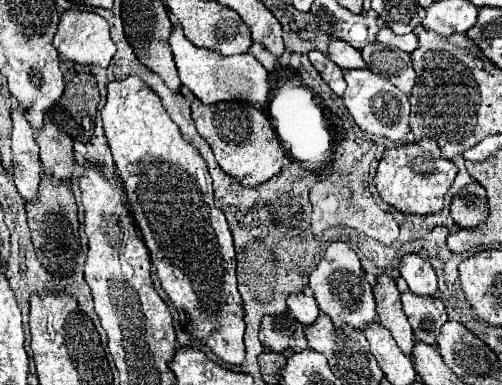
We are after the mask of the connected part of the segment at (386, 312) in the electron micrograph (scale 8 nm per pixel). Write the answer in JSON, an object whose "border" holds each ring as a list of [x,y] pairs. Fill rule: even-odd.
{"border":[[[381,273],[377,277],[377,285],[373,287],[373,297],[377,303],[375,311],[379,317],[379,323],[391,331],[391,335],[393,335],[395,343],[401,347],[401,351],[411,357],[415,337],[413,337],[413,329],[409,327],[409,321],[403,313],[395,279],[389,277],[387,273]]]}

